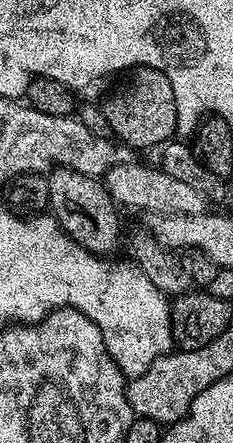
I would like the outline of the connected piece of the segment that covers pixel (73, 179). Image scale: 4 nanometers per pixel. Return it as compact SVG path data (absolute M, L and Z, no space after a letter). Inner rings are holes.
M56 168L46 175L49 184L50 213L61 224L74 242L91 254L111 256L119 246L120 207L111 199L106 185L100 179L90 178L81 172Z

